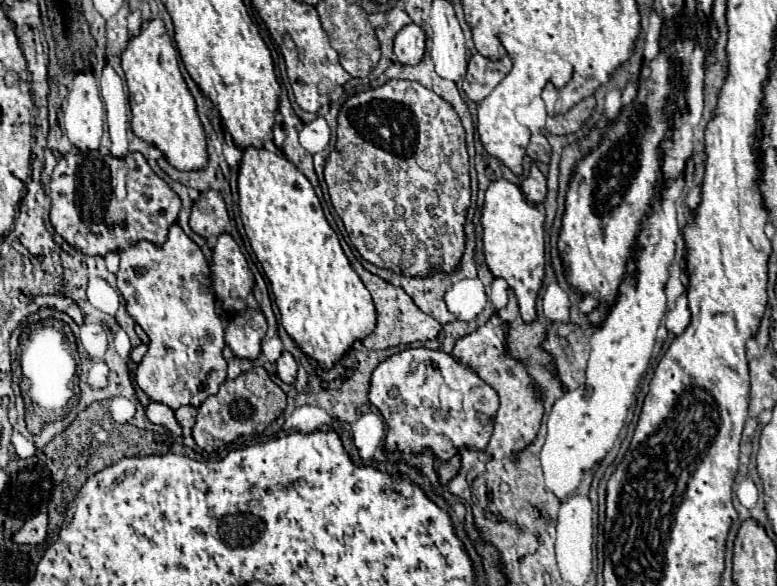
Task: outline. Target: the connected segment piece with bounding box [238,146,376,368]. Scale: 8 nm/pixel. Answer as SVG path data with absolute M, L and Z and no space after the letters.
M248 146L244 150L238 172L238 196L240 218L246 236L270 280L286 332L308 356L318 360L322 368L334 366L356 340L366 338L366 334L374 330L376 310L372 304L372 296L350 266L338 236L328 224L312 184L288 158L284 158L284 154Z

